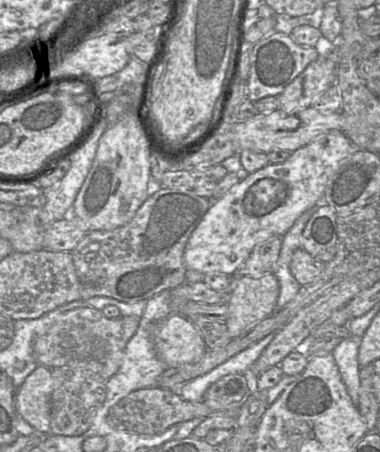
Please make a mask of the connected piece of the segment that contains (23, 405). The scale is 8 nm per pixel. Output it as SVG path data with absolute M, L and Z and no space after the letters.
M39 365L16 389L19 415L39 434L51 434L50 402L53 384L52 369Z

